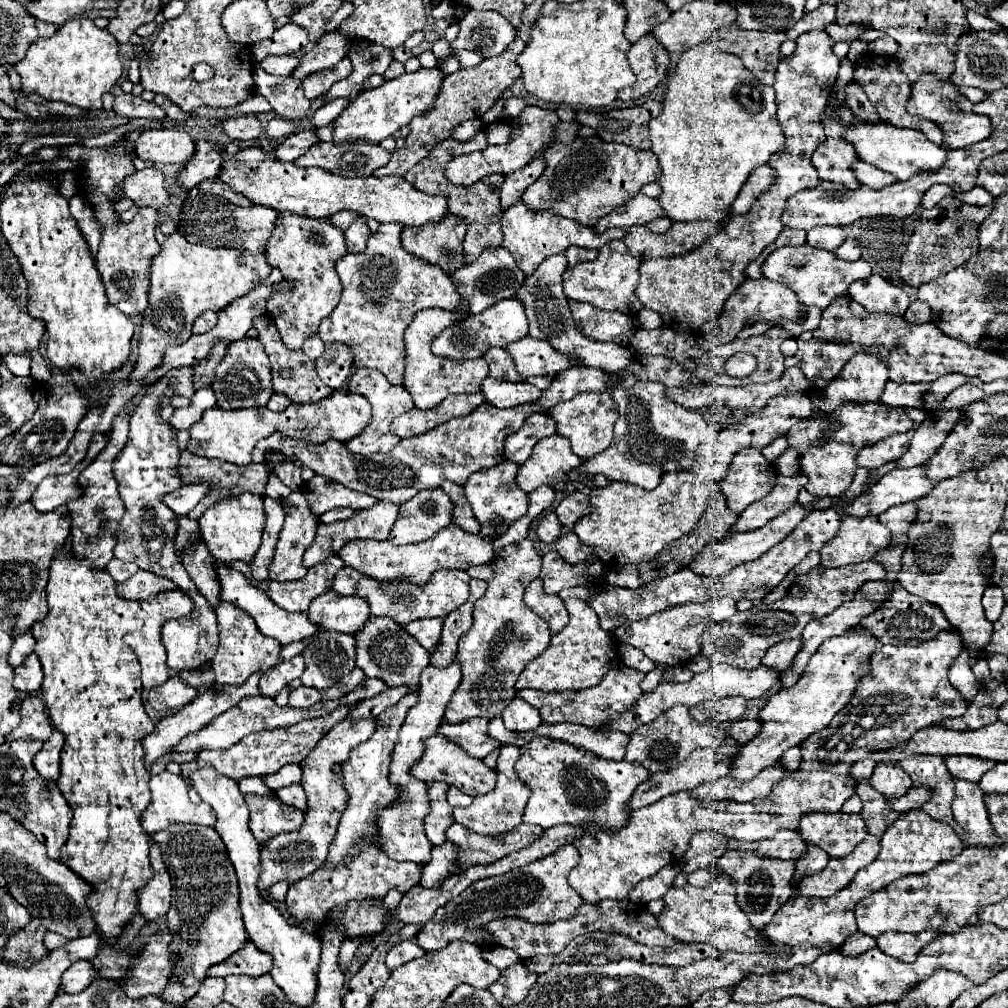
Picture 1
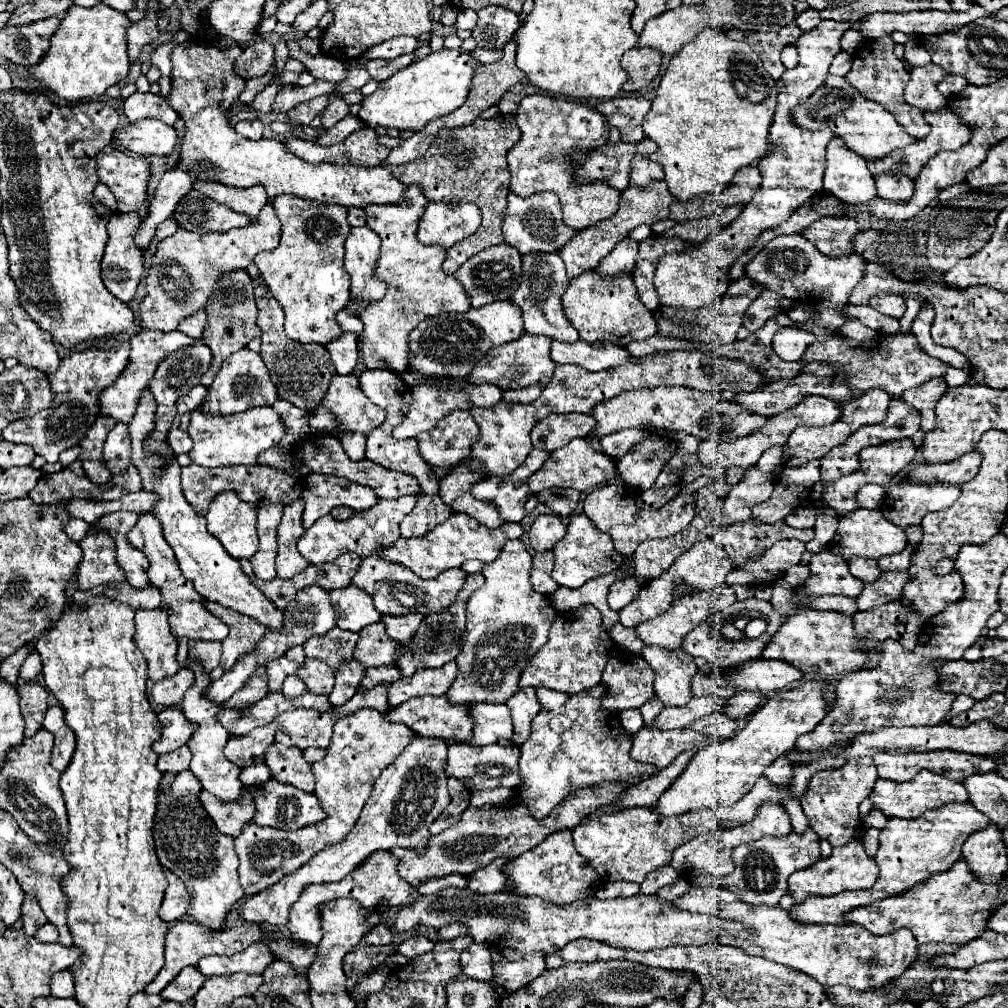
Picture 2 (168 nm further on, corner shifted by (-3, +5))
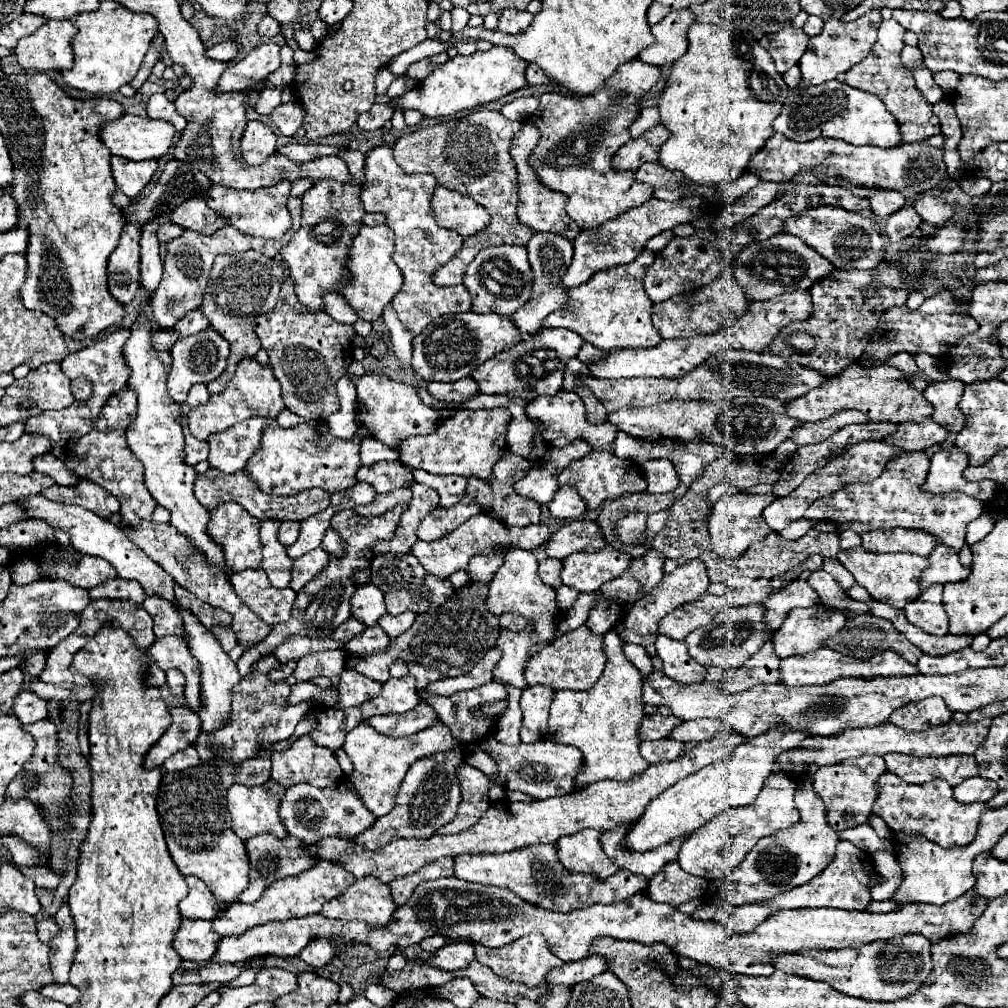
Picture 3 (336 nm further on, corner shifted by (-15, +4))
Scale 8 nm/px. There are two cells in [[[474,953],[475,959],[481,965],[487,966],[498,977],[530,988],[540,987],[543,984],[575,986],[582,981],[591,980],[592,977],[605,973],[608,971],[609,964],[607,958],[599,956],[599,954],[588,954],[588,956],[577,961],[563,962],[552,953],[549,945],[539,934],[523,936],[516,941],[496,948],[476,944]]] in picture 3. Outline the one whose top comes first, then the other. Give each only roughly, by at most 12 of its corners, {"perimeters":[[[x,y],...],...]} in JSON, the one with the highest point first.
{"perimeters":[[[539,934],[502,947],[476,944],[475,959],[530,988],[564,962]],[[588,954],[564,962],[545,977],[546,985],[575,986],[608,971],[608,960]]]}

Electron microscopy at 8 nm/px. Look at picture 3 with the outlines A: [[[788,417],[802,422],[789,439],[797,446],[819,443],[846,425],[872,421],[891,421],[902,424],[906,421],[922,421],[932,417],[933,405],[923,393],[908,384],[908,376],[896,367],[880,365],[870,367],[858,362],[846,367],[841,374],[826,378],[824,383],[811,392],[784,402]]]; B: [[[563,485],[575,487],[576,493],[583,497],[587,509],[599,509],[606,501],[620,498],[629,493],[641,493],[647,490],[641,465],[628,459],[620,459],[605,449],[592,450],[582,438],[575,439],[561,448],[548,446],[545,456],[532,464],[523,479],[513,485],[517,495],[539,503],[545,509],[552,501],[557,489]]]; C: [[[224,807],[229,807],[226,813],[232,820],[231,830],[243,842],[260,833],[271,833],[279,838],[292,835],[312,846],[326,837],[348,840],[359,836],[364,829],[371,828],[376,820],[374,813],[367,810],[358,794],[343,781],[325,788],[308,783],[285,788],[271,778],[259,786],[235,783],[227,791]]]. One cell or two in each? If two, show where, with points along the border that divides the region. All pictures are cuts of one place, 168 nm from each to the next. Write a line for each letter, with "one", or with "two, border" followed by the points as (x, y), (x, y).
A: two, border (869, 419), (856, 408), (847, 408), (830, 414), (825, 419), (802, 422)
B: two, border (592, 450), (582, 457), (573, 460), (560, 471), (556, 476), (556, 480), (560, 485)
C: two, border (286, 788), (279, 802), (277, 813), (288, 834)

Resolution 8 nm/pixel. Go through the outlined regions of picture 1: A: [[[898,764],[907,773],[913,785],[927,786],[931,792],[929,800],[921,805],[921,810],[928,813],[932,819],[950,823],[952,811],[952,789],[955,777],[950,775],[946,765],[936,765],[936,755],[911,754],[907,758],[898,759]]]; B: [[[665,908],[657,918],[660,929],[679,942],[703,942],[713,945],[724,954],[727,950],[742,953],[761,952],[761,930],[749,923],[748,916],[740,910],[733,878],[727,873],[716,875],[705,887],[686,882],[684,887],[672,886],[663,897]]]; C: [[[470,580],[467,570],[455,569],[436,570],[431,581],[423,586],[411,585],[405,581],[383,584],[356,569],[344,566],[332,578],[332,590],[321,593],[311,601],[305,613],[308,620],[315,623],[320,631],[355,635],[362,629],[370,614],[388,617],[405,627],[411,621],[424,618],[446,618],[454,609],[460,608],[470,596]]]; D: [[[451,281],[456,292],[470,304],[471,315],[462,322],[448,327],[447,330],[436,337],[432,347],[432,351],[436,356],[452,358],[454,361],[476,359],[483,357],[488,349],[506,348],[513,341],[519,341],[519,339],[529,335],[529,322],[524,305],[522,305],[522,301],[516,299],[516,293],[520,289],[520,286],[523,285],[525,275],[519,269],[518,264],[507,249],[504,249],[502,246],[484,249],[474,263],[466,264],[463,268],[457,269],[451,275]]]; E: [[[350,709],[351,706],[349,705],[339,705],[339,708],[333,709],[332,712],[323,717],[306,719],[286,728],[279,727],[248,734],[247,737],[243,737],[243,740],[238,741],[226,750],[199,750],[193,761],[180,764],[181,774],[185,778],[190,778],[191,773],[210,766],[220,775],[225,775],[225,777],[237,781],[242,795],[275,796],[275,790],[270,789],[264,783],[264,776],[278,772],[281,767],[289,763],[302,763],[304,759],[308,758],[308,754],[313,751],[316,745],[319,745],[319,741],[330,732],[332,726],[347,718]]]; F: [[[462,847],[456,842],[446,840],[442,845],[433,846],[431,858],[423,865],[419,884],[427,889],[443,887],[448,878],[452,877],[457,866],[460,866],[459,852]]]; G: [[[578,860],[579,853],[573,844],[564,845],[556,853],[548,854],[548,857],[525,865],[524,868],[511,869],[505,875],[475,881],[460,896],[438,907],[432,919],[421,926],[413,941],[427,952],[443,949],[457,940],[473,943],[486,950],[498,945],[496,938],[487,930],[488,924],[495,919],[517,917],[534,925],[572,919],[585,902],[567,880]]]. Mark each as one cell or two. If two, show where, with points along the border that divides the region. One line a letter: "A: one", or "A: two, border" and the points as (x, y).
A: one
B: one
C: two, border (332, 590), (339, 594), (355, 594), (359, 596), (367, 603), (371, 613)
D: two, border (515, 296), (498, 300), (480, 312), (471, 314)
E: two, border (263, 776), (243, 776), (237, 782)
F: one
G: one

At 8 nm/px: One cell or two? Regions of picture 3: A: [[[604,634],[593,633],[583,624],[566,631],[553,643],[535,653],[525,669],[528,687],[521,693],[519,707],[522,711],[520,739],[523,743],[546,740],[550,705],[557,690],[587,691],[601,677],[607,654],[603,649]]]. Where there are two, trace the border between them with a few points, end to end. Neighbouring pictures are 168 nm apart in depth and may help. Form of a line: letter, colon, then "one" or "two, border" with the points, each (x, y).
A: two, border (528, 686), (542, 684), (554, 691)

